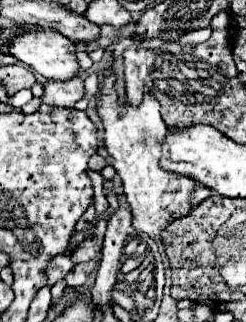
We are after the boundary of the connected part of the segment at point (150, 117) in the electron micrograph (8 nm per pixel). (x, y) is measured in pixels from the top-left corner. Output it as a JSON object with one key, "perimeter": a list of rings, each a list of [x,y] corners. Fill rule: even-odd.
{"perimeter":[[[112,70],[106,74],[102,82],[102,94],[98,100],[98,114],[104,122],[104,146],[108,154],[114,158],[114,168],[124,184],[124,194],[130,204],[132,224],[134,228],[146,232],[150,238],[160,240],[162,230],[176,218],[188,216],[192,212],[192,194],[198,182],[188,176],[178,176],[176,172],[166,172],[158,164],[158,156],[162,150],[162,140],[166,138],[166,124],[160,116],[160,104],[154,100],[150,92],[146,92],[142,104],[138,108],[128,106],[124,116],[118,116],[118,96],[114,92],[114,74]]]}

